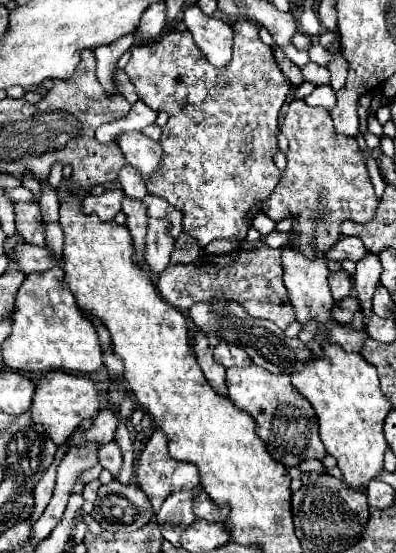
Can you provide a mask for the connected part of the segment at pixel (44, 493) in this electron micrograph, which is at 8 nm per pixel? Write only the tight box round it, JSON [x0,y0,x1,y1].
[29,445,67,523]

